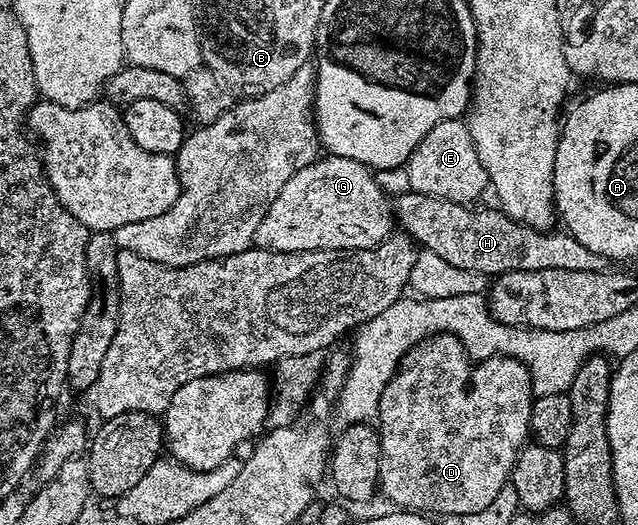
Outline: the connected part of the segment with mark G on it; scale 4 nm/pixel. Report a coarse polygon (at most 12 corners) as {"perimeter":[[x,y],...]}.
{"perimeter":[[330,155],[252,228],[275,253],[373,249],[389,233],[372,170]]}

